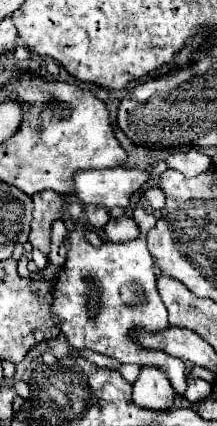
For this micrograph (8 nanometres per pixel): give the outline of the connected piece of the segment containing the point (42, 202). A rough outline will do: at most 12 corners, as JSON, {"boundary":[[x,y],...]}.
{"boundary":[[32,195],[34,215],[28,241],[50,251],[50,225],[62,219],[62,195]]}

